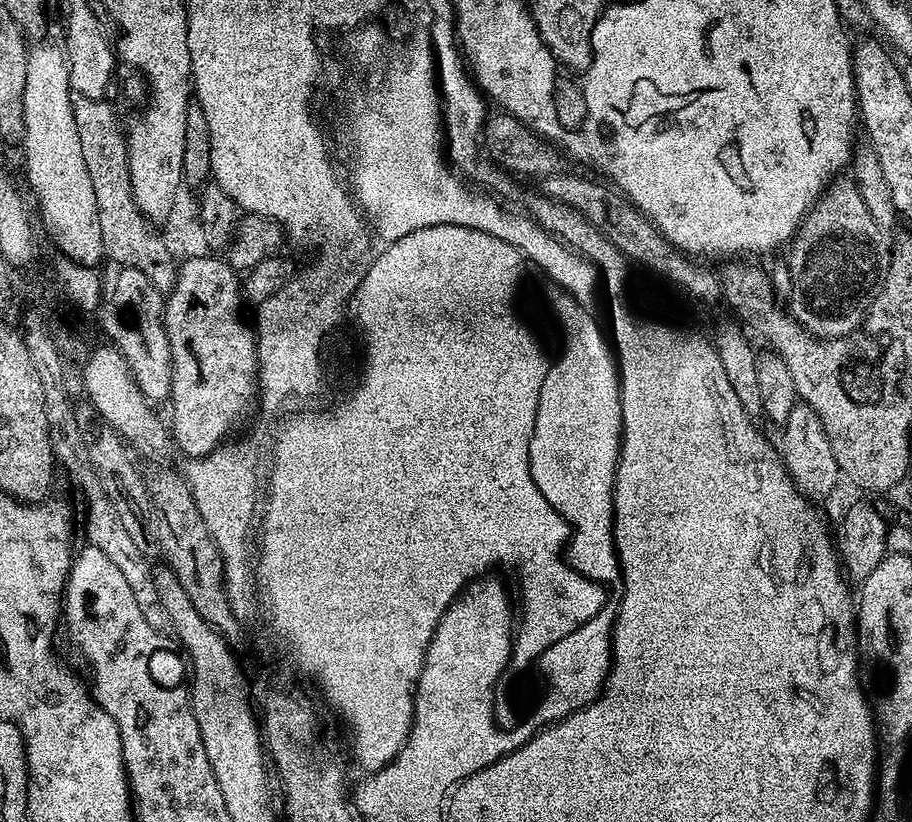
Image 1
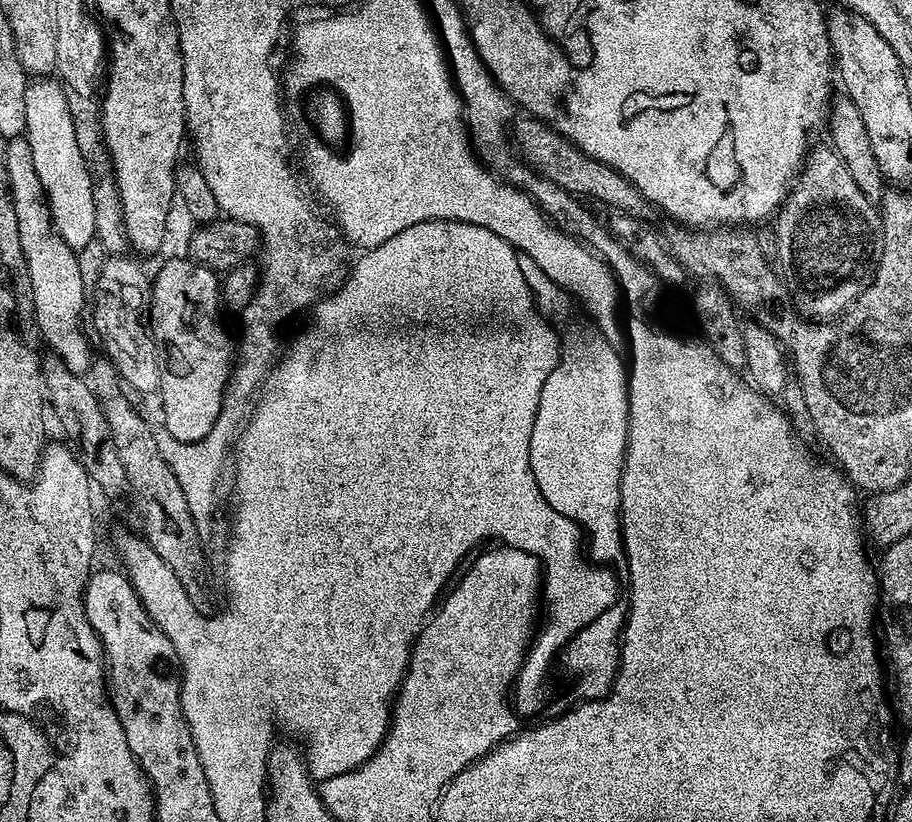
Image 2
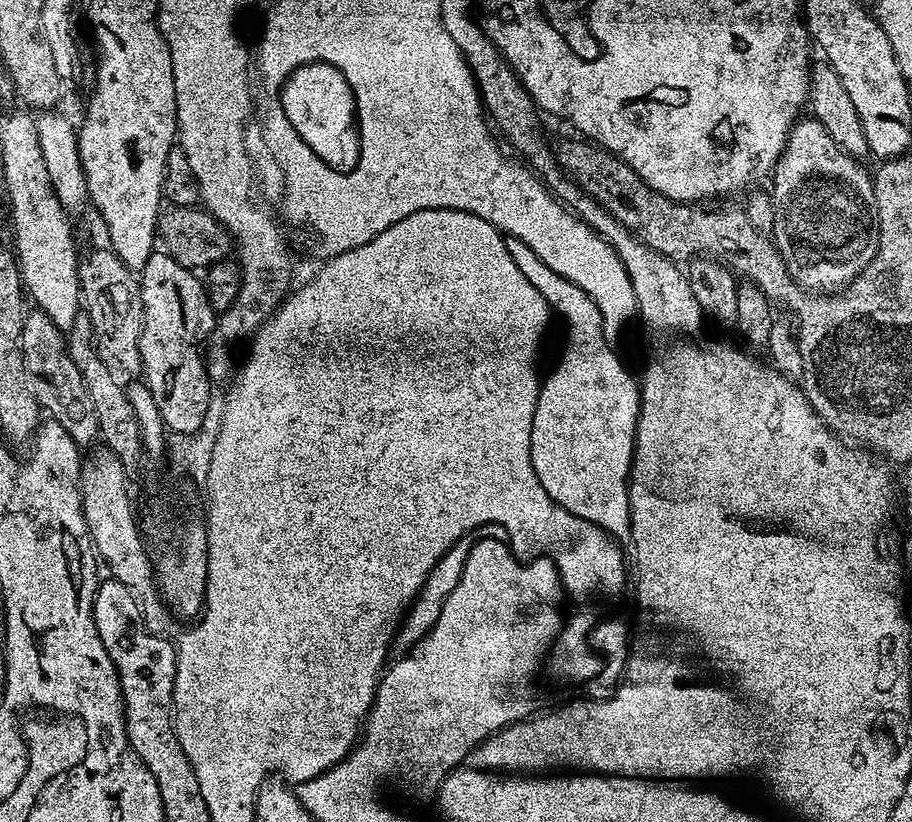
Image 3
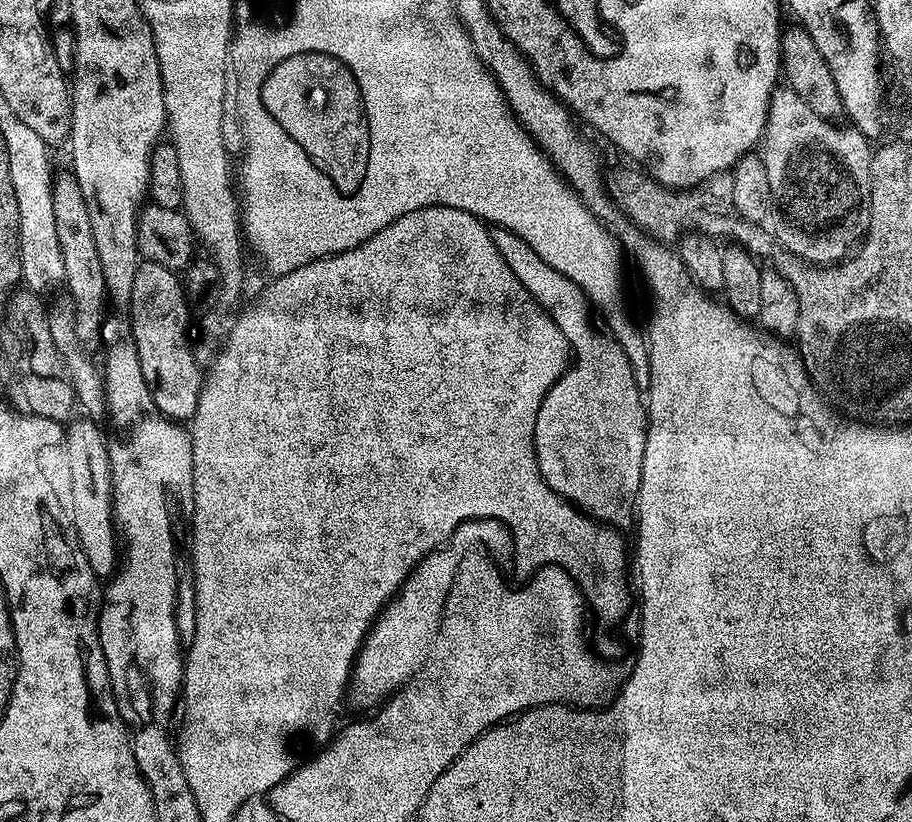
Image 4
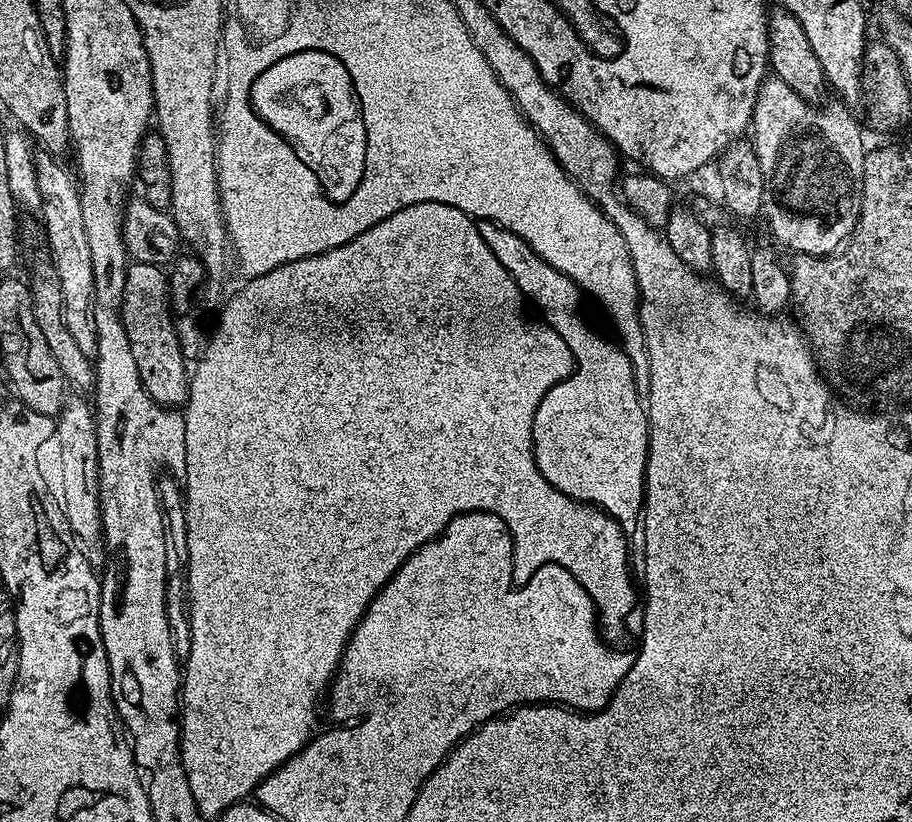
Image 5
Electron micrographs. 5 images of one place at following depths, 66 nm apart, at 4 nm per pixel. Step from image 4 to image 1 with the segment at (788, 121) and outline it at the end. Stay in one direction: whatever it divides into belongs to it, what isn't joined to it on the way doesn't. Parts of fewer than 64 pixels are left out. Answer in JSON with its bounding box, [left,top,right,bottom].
[786,178,889,340]

